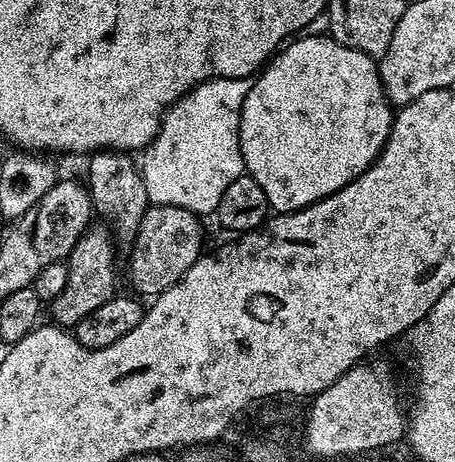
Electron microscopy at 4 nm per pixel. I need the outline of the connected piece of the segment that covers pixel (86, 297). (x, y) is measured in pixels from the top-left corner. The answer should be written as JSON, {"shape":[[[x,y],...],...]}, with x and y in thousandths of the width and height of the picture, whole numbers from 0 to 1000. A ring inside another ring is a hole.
{"shape":[[[200,483],[189,504],[174,515],[167,532],[154,543],[149,615],[114,654],[121,703],[174,701],[193,680],[202,680],[202,671],[229,662],[229,654],[237,654],[255,636],[255,623],[251,623],[251,537],[255,539],[255,528],[246,517],[244,496],[231,483],[224,485]]]}

